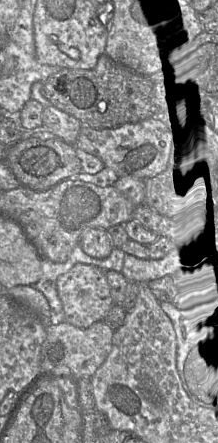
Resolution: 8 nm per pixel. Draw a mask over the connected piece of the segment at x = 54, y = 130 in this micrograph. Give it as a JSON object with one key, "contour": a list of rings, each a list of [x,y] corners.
{"contour":[[[52,105],[44,108],[42,121],[42,128],[46,128],[59,140],[75,146],[82,128],[78,119]]]}

